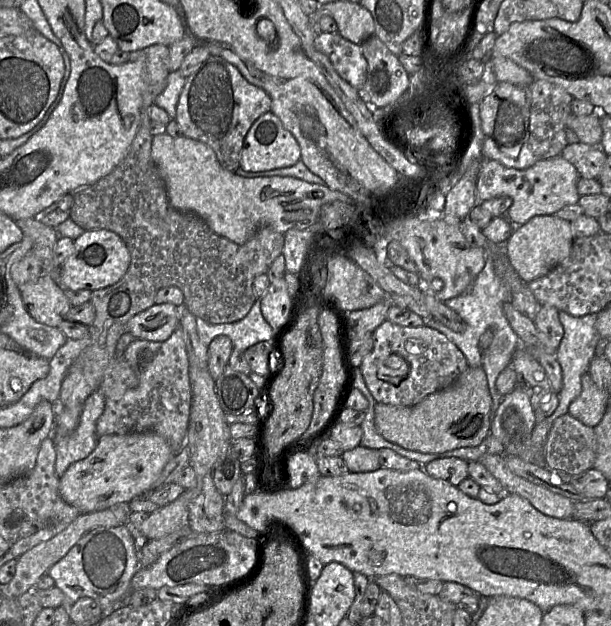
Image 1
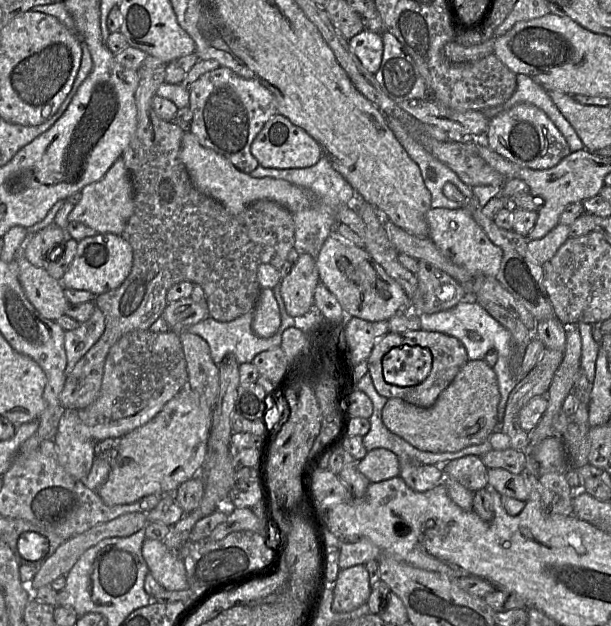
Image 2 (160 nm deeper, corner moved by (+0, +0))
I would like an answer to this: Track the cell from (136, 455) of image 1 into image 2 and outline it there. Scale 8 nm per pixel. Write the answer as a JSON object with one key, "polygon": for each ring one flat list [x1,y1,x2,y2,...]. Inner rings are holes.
{"polygon":[[187,382,184,387,177,393,171,400,169,400,163,409,149,422,137,429,129,432,120,439,114,442,111,453,111,470,109,472,107,480,98,489,97,494,101,499,109,505,123,505,135,502,144,496,148,496,154,493,174,493,177,487,200,474,202,471,206,456,208,452,208,439,210,436,210,429,212,425,212,408,206,404,205,401,200,401,199,395,190,389,189,383]]}

